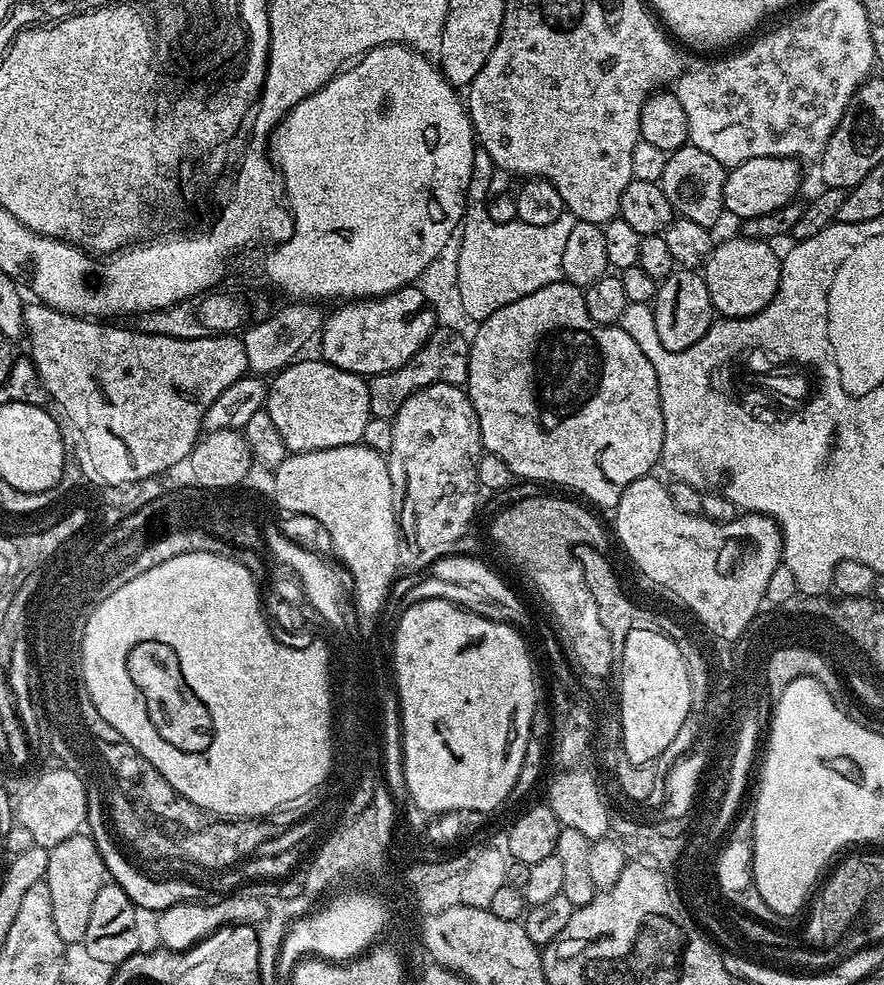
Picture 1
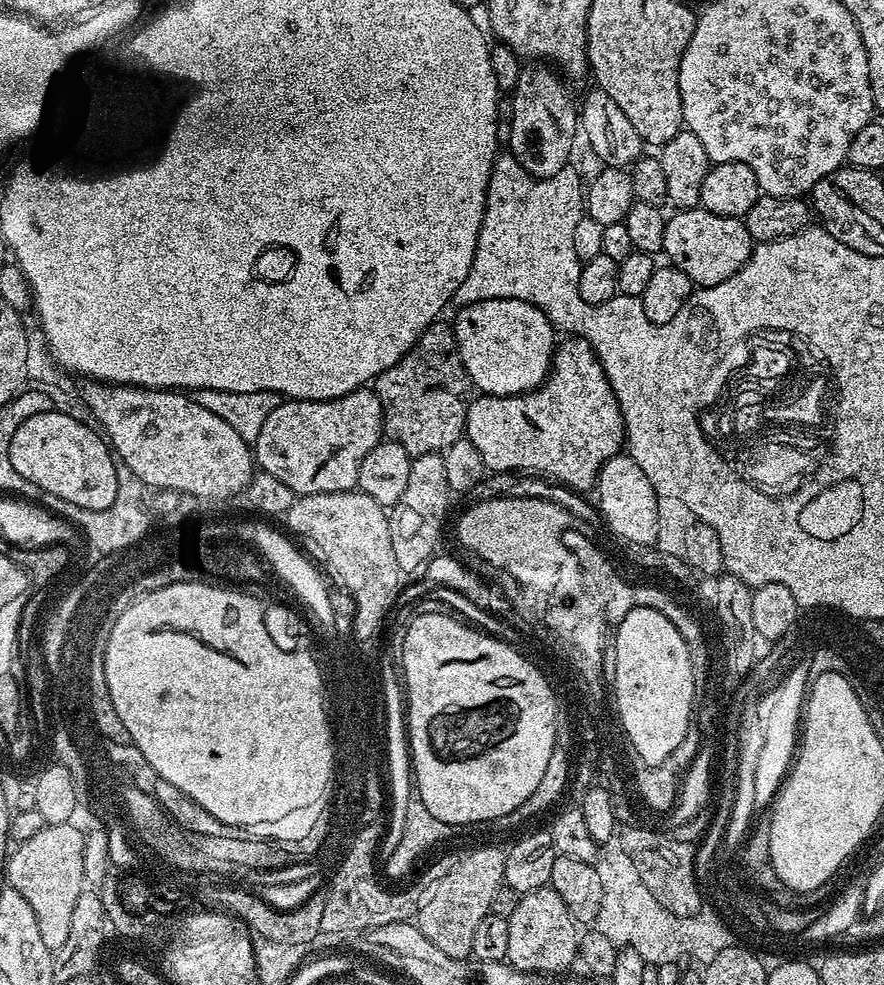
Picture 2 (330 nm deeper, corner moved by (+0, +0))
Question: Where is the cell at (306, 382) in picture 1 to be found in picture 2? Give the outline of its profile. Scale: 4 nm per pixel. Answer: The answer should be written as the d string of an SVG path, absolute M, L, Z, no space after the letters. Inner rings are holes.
M367 387L356 388L350 394L333 400L285 399L266 418L254 443L254 460L259 471L274 474L278 482L288 486L297 496L310 494L334 494L351 492L359 482L358 472L366 454L382 440L382 417L380 403L375 391Z

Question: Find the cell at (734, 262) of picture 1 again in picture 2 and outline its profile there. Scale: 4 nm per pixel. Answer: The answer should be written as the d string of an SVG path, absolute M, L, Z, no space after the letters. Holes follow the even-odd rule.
M694 207L676 210L667 217L668 225L664 235L663 255L668 255L667 263L673 268L682 270L692 280L693 285L709 288L718 286L718 282L726 282L750 258L754 241L746 230L743 219L722 214L710 214L705 208Z

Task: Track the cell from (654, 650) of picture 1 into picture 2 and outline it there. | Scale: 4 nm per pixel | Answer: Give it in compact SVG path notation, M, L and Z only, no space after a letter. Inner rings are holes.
M654 609L630 610L621 624L614 628L614 634L616 634L614 691L620 700L622 720L628 724L630 739L636 740L636 749L648 758L662 762L662 757L669 758L670 754L680 750L690 736L687 730L689 715L686 713L686 701L695 695L692 690L695 680L687 644L682 634L675 628L675 623L670 622L669 618Z

